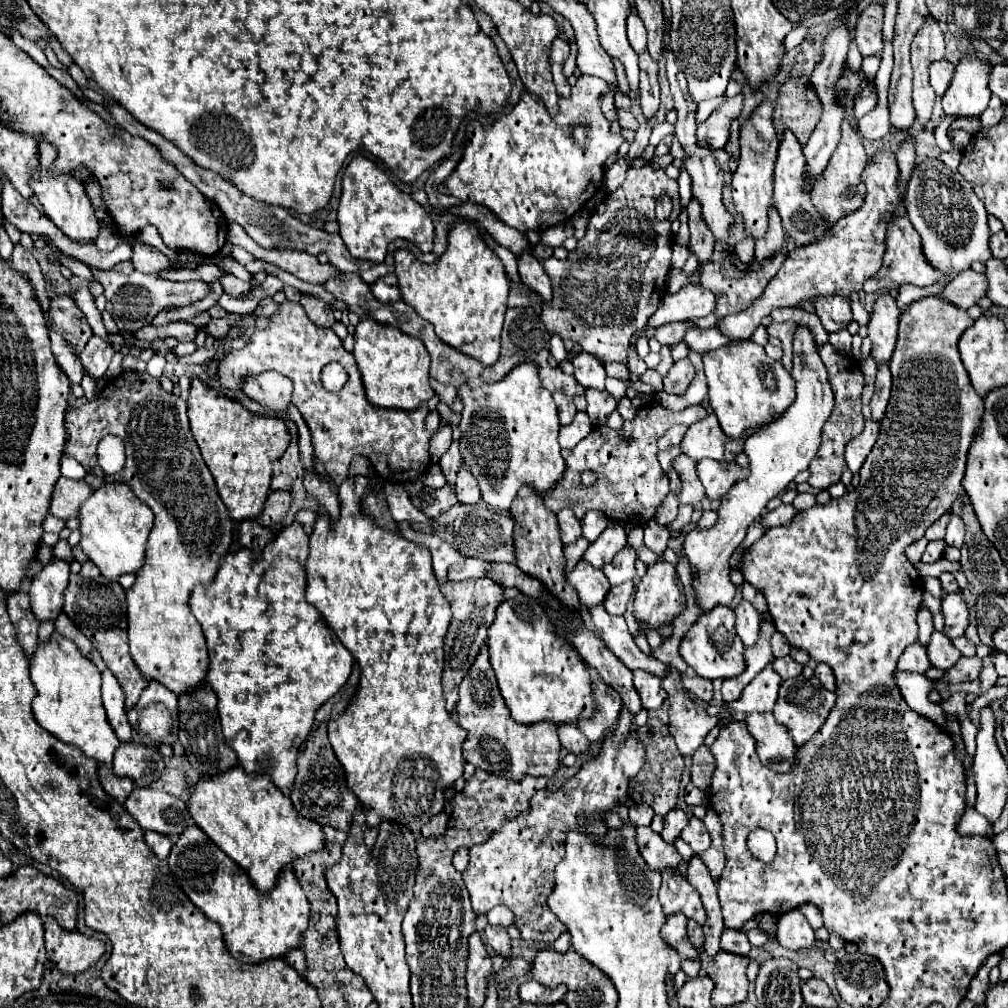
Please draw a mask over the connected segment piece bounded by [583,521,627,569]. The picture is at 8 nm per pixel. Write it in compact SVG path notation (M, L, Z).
M609 521L609 525L597 537L597 541L593 541L589 545L589 551L585 551L583 559L587 563L591 563L593 567L601 569L603 565L607 565L617 555L617 551L621 551L621 547L625 547L625 543L627 543L625 529L619 523Z

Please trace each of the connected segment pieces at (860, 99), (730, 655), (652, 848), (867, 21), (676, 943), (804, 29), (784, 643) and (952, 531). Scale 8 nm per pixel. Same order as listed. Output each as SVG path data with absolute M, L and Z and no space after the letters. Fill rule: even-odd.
M863 83L861 85L861 91L859 91L859 95L857 95L857 101L855 101L855 117L857 119L861 119L867 111L871 111L871 109L875 109L877 107L877 93L873 91L873 87L871 85L867 85L867 83Z
M717 605L711 611L703 613L701 619L697 619L693 627L685 633L679 645L679 655L683 657L683 661L705 679L729 679L741 675L745 671L743 653L745 647L735 633L735 613L731 607L725 605Z
M637 827L637 847L651 871L663 871L671 867L681 877L687 875L687 863L677 853L675 845L669 847L669 843L665 843L651 827Z
M879 3L869 5L859 15L857 29L855 29L855 41L857 41L863 57L869 57L869 55L881 57L881 53L883 53L881 25L883 25L883 7Z
M673 915L661 929L661 937L683 957L683 959L699 959L699 953L687 939L687 919L683 915Z
M797 25L797 27L787 35L787 39L785 39L785 49L787 49L787 51L789 51L789 49L797 49L797 47L805 41L807 33L809 33L809 27L807 27L807 25Z
M775 631L773 637L771 637L771 649L773 649L775 657L785 657L791 651L791 645L789 645L789 641L781 633Z
M949 511L949 515L951 515L951 521L949 521L949 525L947 525L945 543L959 549L961 543L963 543L963 521L961 521L961 517L955 515L953 511Z

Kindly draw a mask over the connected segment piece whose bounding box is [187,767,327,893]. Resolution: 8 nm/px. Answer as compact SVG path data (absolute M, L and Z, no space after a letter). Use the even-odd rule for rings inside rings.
M233 767L233 771L217 779L201 779L193 787L187 807L209 839L243 867L259 893L271 891L281 871L291 867L293 861L323 851L327 845L321 827L301 817L281 789L273 787L269 779L245 775L241 767Z

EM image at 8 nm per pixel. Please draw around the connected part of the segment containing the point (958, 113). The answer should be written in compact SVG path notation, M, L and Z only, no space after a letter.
M965 57L955 67L953 83L941 99L943 113L949 117L981 117L991 99L987 87L989 67L985 61Z

